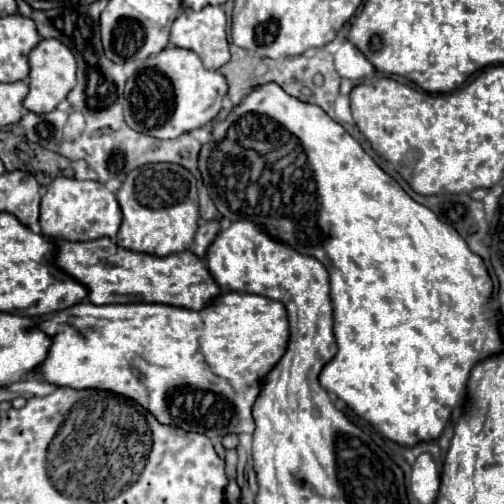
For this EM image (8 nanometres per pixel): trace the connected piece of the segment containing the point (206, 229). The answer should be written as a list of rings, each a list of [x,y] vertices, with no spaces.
[[[219,219],[201,223],[201,225],[199,225],[199,231],[197,231],[197,235],[195,235],[195,247],[193,247],[193,253],[197,253],[199,257],[205,257],[205,251],[207,251],[207,247],[209,247],[209,243],[215,239],[215,235],[217,235],[219,229],[221,229]]]

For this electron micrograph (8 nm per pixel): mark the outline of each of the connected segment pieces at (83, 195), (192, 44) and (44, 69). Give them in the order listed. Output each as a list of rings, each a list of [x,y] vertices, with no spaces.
[[[57,177],[41,199],[41,233],[55,241],[91,241],[115,237],[121,225],[121,209],[115,193],[99,181]]]
[[[203,7],[201,11],[185,9],[171,27],[171,43],[181,49],[195,51],[207,69],[219,69],[229,61],[229,43],[227,43],[227,17],[223,7]]]
[[[43,39],[39,45],[29,53],[29,95],[23,101],[23,107],[33,111],[33,113],[49,113],[53,111],[65,97],[67,93],[75,87],[75,57],[73,53],[57,39]]]

